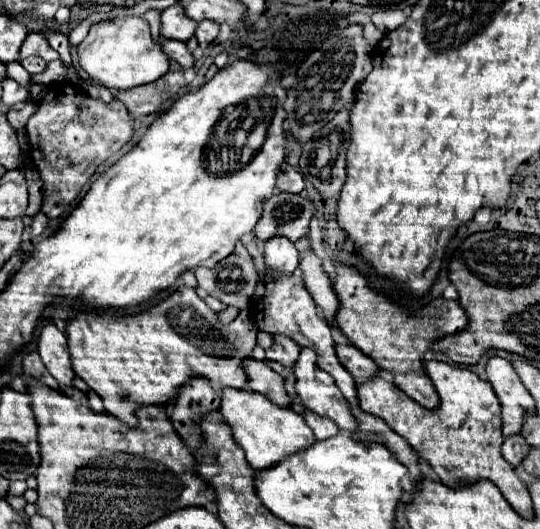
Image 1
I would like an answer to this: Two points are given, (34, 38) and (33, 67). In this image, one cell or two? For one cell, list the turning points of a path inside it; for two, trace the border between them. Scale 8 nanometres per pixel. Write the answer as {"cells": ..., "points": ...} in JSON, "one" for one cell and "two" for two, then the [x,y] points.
{"cells":"two","points":[[19,60],[27,59],[31,56],[40,56],[44,61],[47,62]]}

